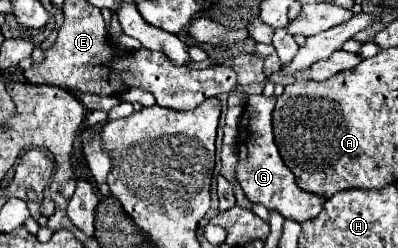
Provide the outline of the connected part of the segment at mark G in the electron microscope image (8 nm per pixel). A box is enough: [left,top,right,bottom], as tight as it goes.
[237,94,327,224]

